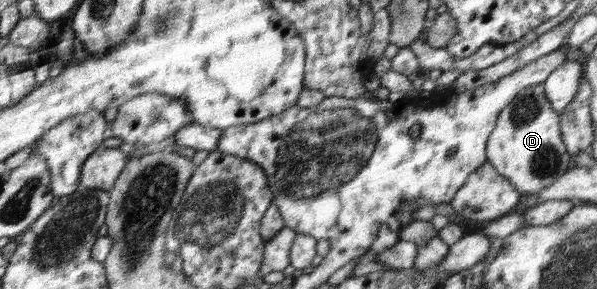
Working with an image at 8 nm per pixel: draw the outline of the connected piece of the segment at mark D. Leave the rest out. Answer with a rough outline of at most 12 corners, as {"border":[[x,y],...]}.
{"border":[[544,83],[498,116],[488,162],[530,195],[570,168]]}

